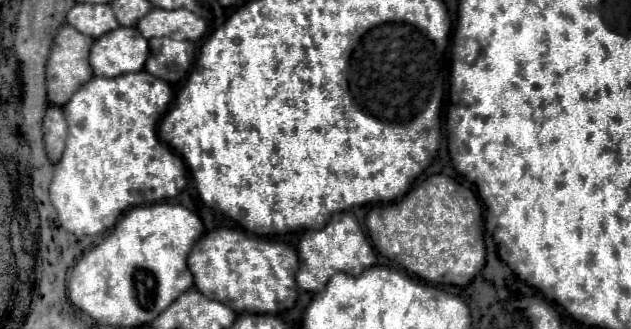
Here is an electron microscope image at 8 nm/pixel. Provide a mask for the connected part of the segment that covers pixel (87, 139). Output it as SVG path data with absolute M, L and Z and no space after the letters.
M146 70L122 74L118 78L90 78L62 108L68 122L68 138L62 160L54 166L54 180L50 184L50 200L58 212L60 224L76 236L96 236L112 228L124 210L140 204L154 204L162 198L178 196L186 186L184 160L160 142L156 126L166 114L172 100L168 82L150 76Z

